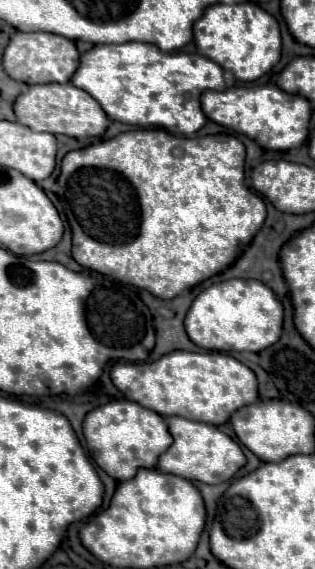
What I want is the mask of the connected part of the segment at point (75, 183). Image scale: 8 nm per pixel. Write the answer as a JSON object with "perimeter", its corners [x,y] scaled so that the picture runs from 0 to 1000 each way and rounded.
{"perimeter":[[[435,227],[435,230],[403,230],[403,234],[378,234],[359,244],[340,248],[314,248],[302,255],[244,262],[244,265],[219,265],[200,276],[200,290],[194,290],[194,308],[181,315],[187,325],[187,350],[200,357],[200,371],[206,381],[225,395],[225,409],[232,409],[232,455],[276,469],[295,473],[308,480],[327,483],[352,483],[371,494],[390,497],[416,497],[429,504],[467,508],[479,518],[505,522],[505,525],[549,525],[556,518],[568,518],[581,508],[606,508],[619,501],[632,501],[638,494],[702,480],[708,473],[721,473],[759,448],[765,441],[797,427],[797,420],[810,417],[810,409],[829,402],[835,388],[841,388],[841,357],[822,343],[810,343],[803,336],[778,332],[778,304],[771,304],[771,286],[778,286],[778,258],[771,251],[740,241],[740,237],[657,237],[657,241],[556,241],[517,227]]]}

